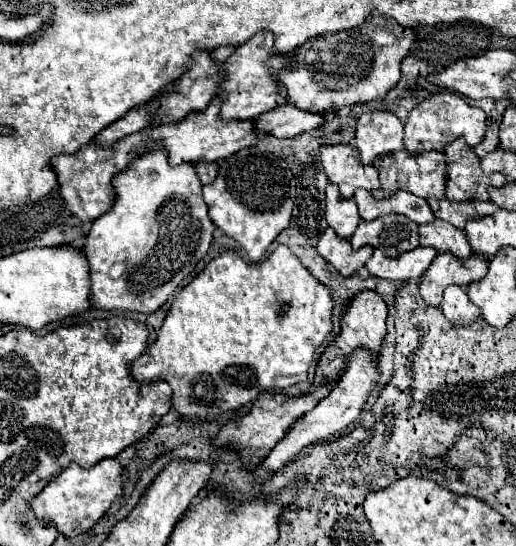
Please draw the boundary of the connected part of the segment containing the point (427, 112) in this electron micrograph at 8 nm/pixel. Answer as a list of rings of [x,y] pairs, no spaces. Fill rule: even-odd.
[[[439,93],[427,97],[421,105],[417,105],[405,123],[405,149],[411,155],[425,153],[425,151],[443,151],[451,141],[457,137],[465,137],[467,145],[475,147],[485,137],[487,127],[487,115],[479,107],[471,107],[465,99],[461,99],[457,93]]]

